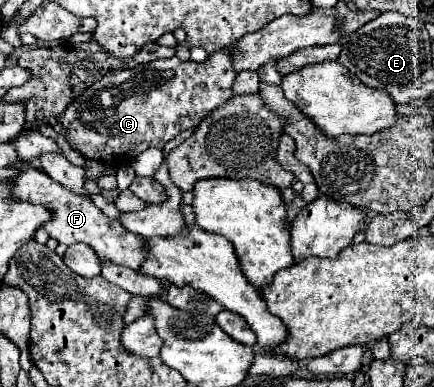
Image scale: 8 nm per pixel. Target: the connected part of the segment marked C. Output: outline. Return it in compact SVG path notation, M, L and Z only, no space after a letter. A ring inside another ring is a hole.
M219 50L211 54L205 62L193 62L193 60L179 60L177 56L167 60L153 60L149 64L139 64L135 68L125 70L109 70L109 74L103 76L103 80L95 82L91 88L87 88L71 106L67 106L63 114L61 126L69 132L71 146L89 160L101 160L111 166L129 164L135 156L139 156L143 150L157 146L163 148L169 140L179 136L185 130L197 128L197 124L217 106L227 102L233 96L233 80L237 72L233 68L233 52L231 50Z

